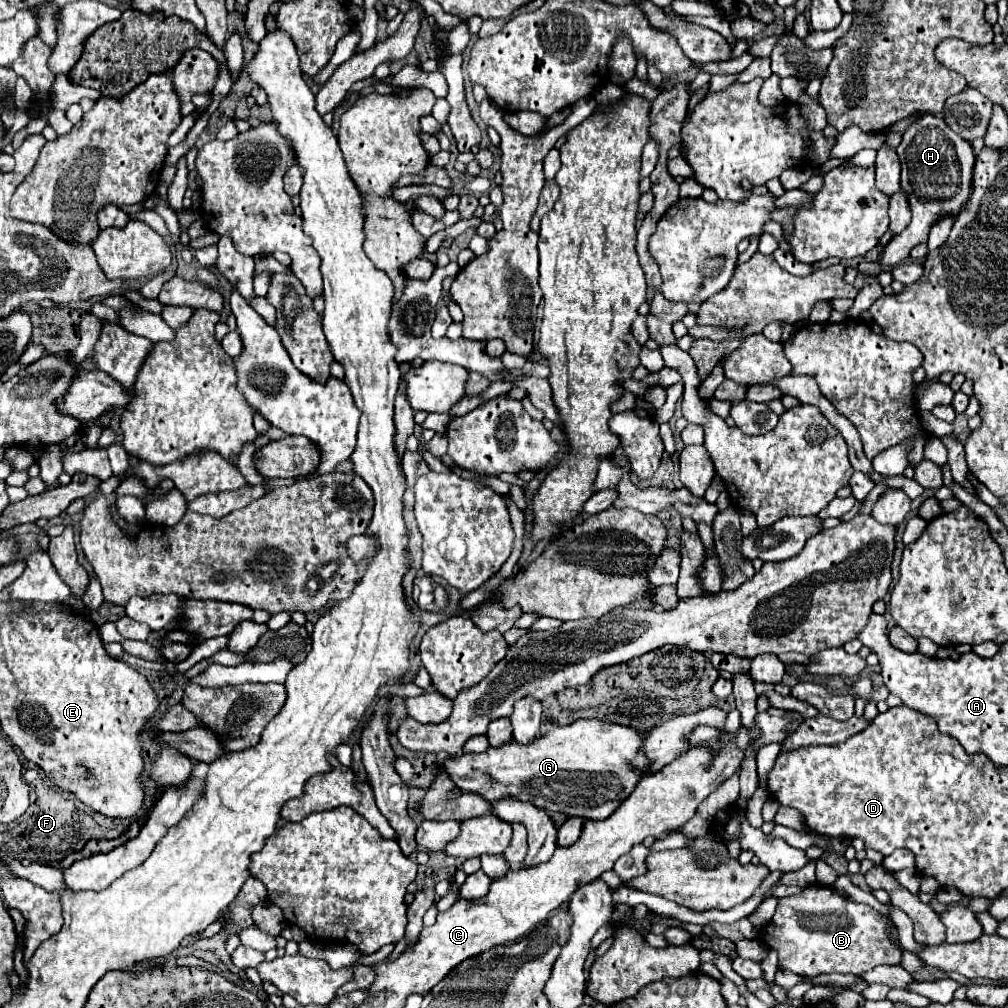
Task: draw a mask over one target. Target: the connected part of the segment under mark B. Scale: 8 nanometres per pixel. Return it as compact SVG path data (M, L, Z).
M811 885L797 895L783 897L777 903L773 919L759 929L759 941L775 949L779 967L803 977L821 973L851 973L859 975L877 965L899 965L901 951L889 941L885 923L889 919L879 915L869 905L857 903L845 895L831 891L831 887Z

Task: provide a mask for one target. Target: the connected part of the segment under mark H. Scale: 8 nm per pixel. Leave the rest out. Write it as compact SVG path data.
M925 115L923 119L915 121L903 135L901 145L897 147L897 155L901 159L901 187L907 193L909 205L911 205L911 213L913 219L907 225L907 229L901 235L895 235L891 239L891 243L885 247L883 255L879 257L879 265L881 267L895 267L901 261L905 261L909 257L909 251L921 243L927 241L929 229L931 225L945 213L957 215L959 209L963 207L963 203L967 201L967 197L971 195L971 177L973 177L973 163L975 163L975 153L971 149L969 141L963 141L943 119L943 115Z

